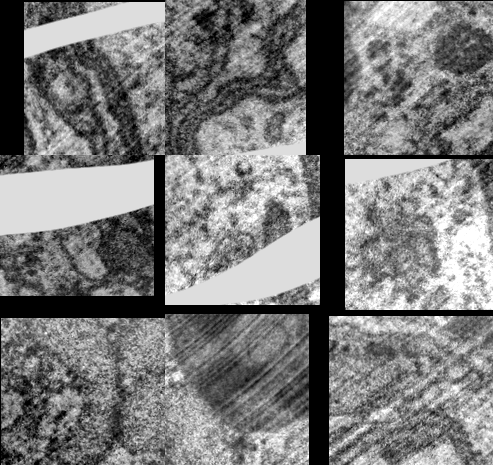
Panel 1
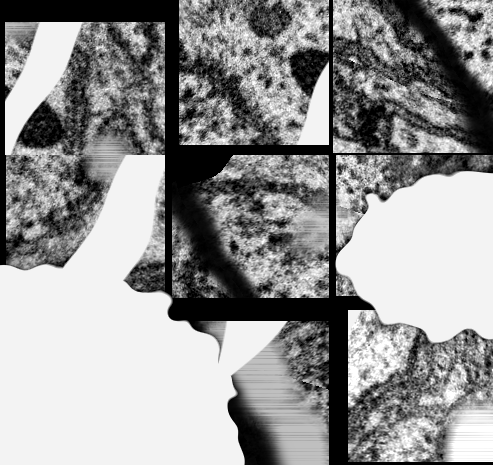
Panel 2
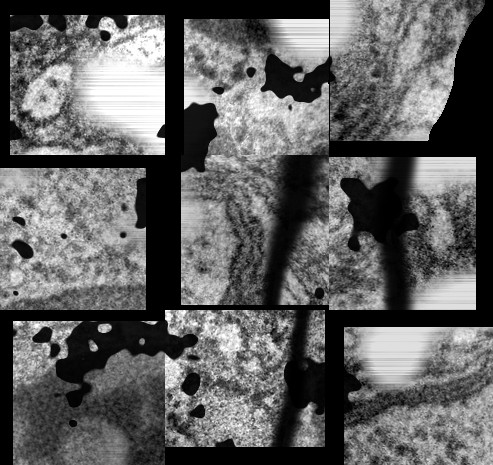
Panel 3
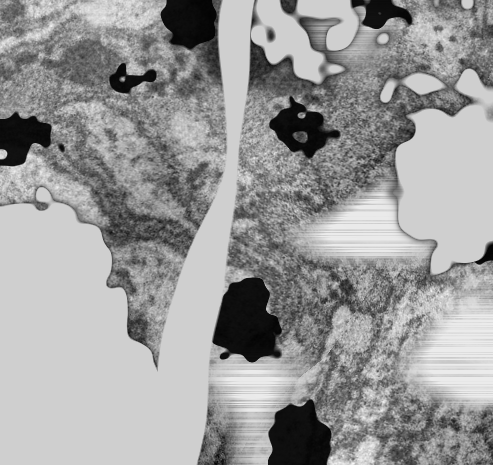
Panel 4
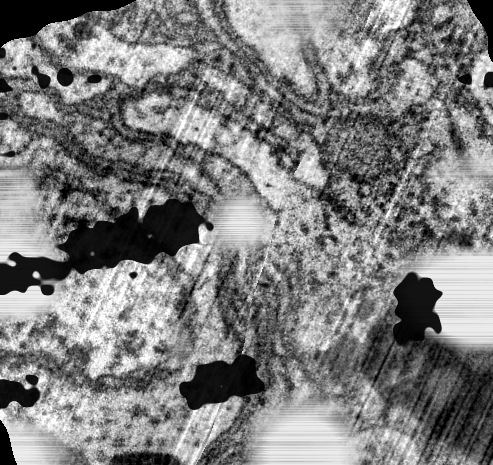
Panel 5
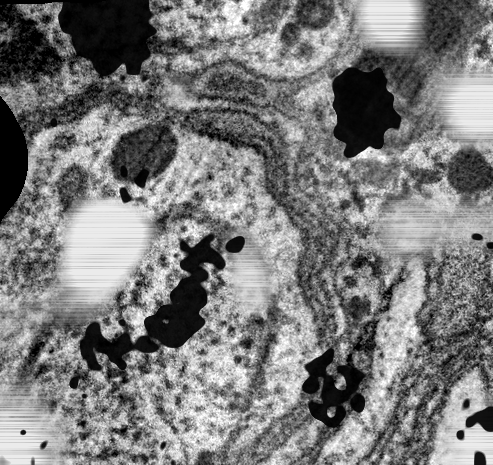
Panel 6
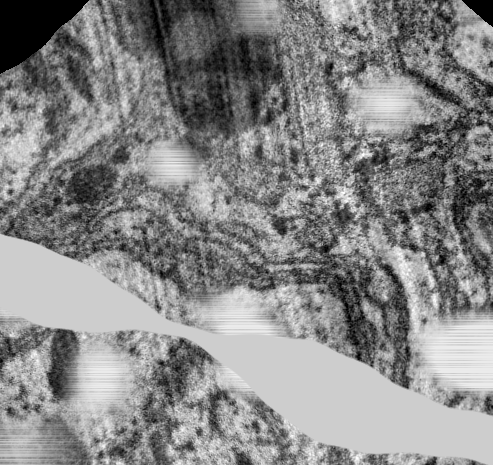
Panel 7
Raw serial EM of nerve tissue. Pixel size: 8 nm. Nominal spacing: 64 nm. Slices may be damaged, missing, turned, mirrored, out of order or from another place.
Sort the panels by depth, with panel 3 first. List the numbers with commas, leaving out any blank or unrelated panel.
3, 1, 4, 7, 5, 2, 6

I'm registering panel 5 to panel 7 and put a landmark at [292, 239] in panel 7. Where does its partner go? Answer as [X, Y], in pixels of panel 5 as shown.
[284, 243]

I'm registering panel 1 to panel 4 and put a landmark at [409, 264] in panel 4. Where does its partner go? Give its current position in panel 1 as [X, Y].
[23, 437]

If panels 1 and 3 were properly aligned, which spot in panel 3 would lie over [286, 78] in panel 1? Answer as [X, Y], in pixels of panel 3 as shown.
[257, 287]

